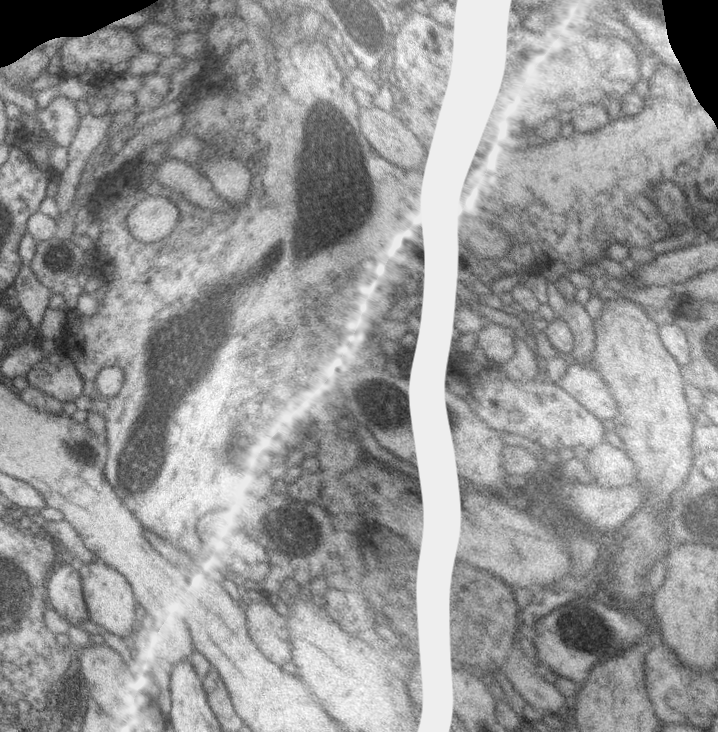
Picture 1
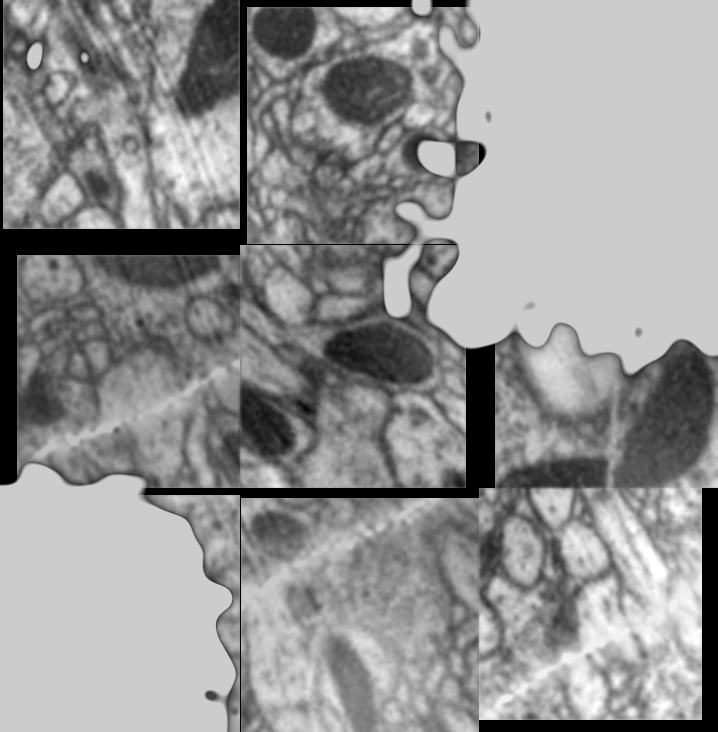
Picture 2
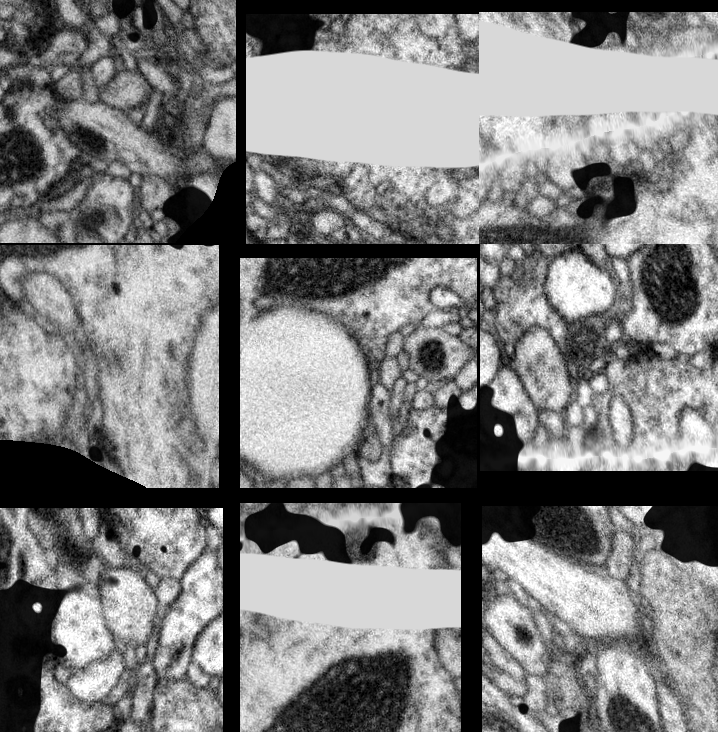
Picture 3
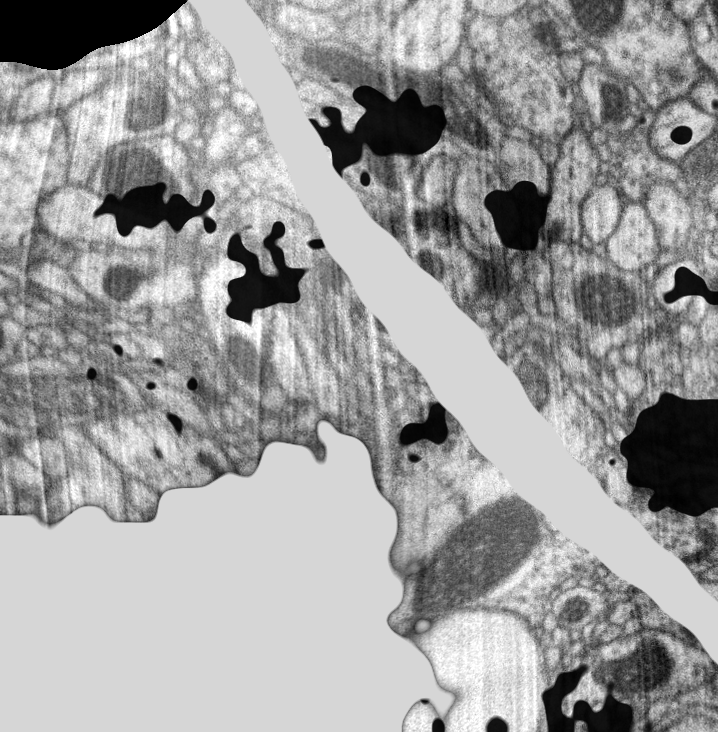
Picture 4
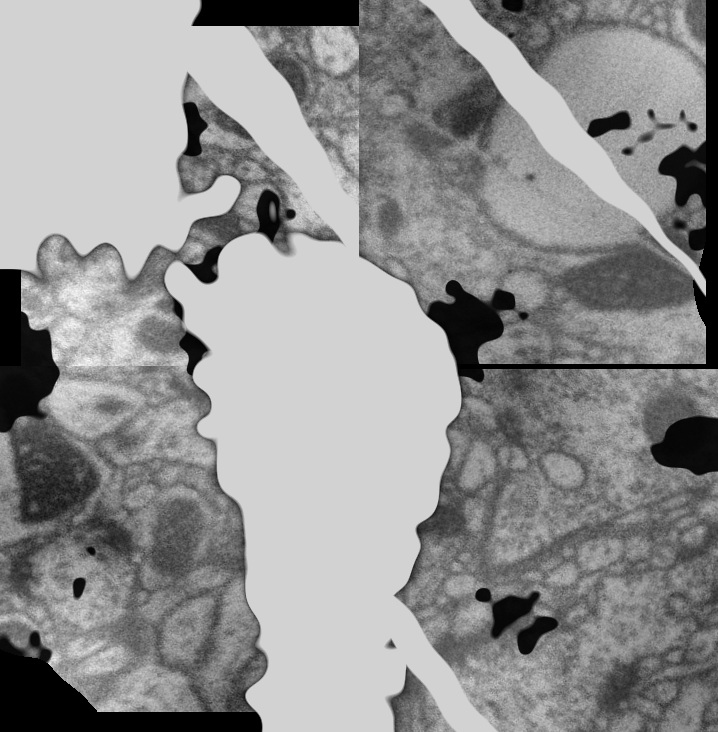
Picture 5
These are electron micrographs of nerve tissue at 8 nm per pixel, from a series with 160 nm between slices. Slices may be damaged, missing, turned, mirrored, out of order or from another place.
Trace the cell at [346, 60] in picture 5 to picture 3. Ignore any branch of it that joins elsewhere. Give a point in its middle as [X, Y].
[576, 285]

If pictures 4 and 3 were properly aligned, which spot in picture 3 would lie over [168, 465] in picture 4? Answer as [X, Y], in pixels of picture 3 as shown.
[526, 125]

